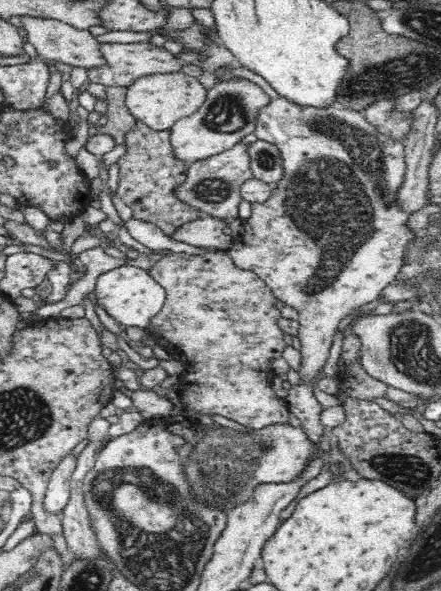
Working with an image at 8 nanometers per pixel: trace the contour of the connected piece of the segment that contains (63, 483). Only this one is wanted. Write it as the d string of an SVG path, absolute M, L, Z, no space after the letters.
M67 454L51 475L43 497L43 508L51 514L62 512L70 500L70 478L75 472L77 457Z

